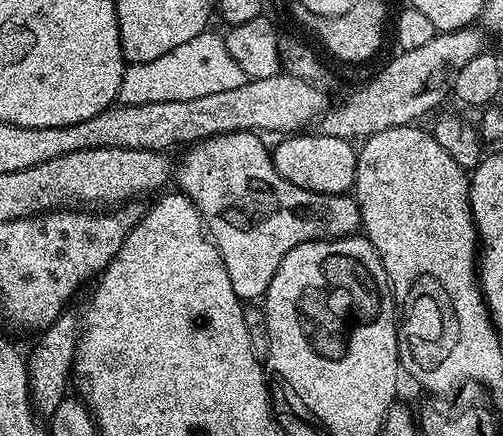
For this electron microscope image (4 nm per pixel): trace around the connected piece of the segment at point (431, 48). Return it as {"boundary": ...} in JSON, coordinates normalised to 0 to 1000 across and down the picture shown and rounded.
{"boundary":[[[934,57],[915,69],[869,73],[863,92],[839,101],[839,110],[787,119],[710,216],[694,220],[692,234],[672,243],[654,241],[632,273],[634,305],[706,328],[785,289],[833,282],[841,261],[857,264],[869,250],[865,243],[899,216],[899,195],[903,183],[911,183],[911,165],[918,165],[922,149],[964,112],[964,71],[946,67],[944,57]]]}

